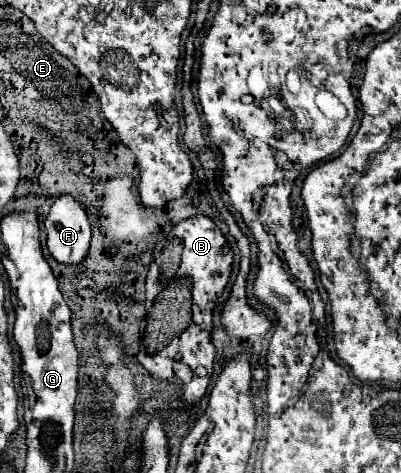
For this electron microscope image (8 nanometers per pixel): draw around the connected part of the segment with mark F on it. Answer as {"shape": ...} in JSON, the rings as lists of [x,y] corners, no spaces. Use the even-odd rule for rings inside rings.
{"shape":[[[59,195],[45,219],[47,249],[63,263],[81,263],[91,241],[91,225],[79,201]]]}

